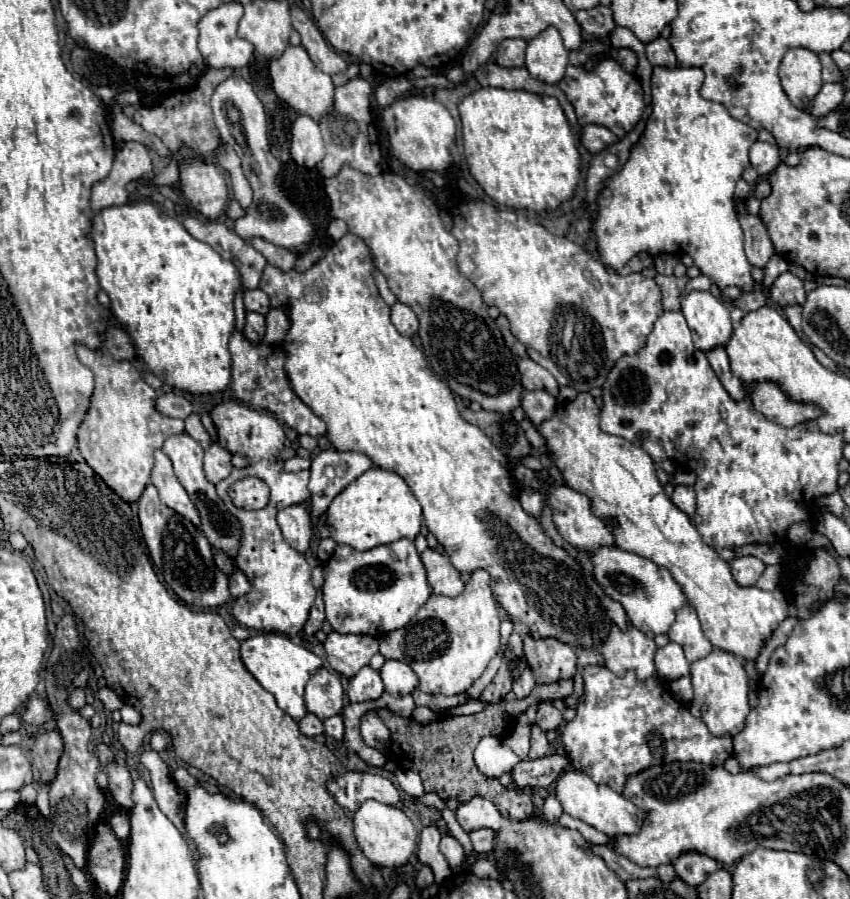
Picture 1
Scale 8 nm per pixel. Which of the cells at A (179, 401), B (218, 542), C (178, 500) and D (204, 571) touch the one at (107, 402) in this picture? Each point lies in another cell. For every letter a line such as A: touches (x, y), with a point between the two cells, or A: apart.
A: touches (162, 413)
B: touches (171, 436)
C: touches (153, 462)
D: touches (142, 491)

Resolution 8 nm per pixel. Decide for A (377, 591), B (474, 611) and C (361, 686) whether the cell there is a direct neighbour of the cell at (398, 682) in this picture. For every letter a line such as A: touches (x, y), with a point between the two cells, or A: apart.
A: apart
B: touches (410, 668)
C: touches (381, 679)

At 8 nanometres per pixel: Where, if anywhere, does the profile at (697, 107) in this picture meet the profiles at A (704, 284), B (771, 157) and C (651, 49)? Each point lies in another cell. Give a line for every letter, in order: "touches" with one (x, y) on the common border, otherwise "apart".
A: touches (708, 278)
B: touches (748, 151)
C: touches (664, 66)

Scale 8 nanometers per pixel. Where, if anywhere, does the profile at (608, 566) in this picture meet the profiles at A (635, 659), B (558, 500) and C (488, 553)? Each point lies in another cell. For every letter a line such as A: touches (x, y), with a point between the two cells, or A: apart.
A: touches (641, 631)
B: touches (600, 547)
C: touches (610, 596)

